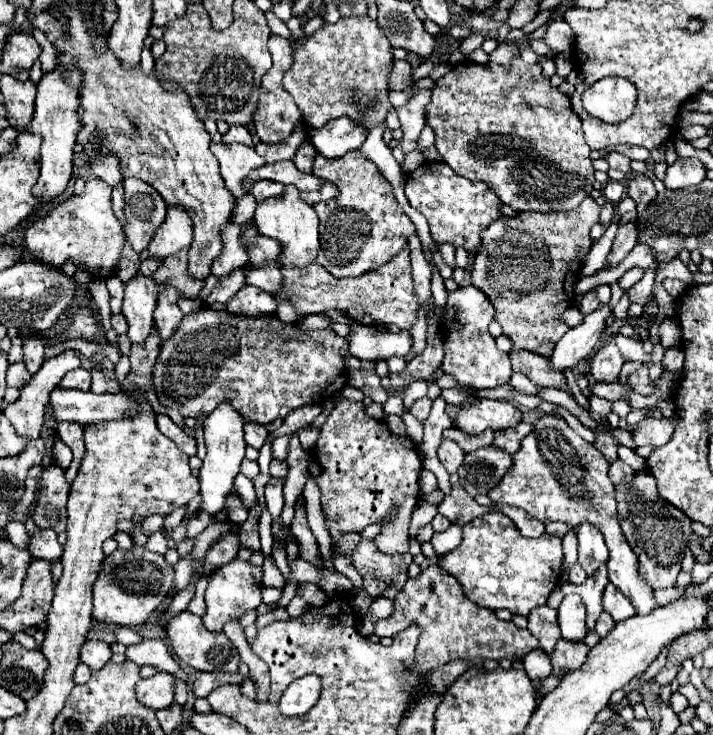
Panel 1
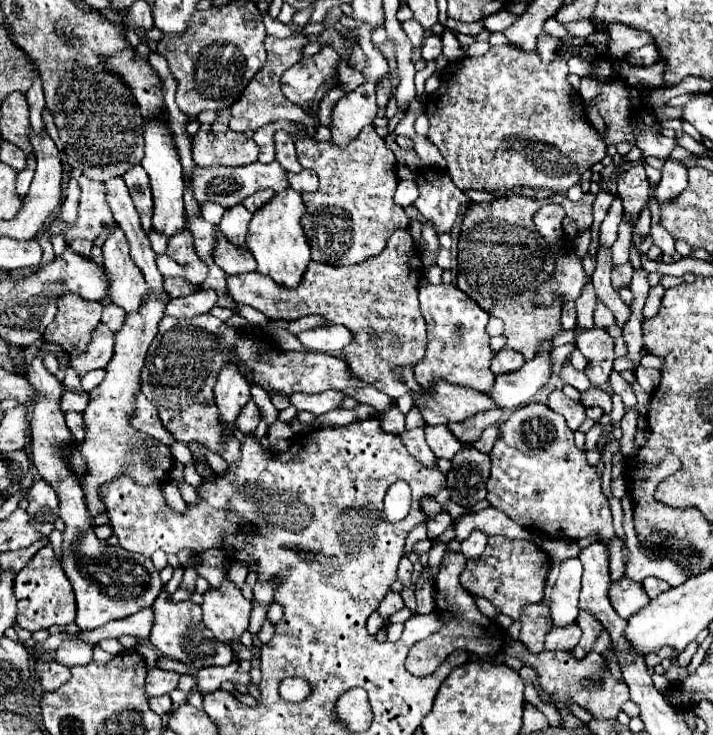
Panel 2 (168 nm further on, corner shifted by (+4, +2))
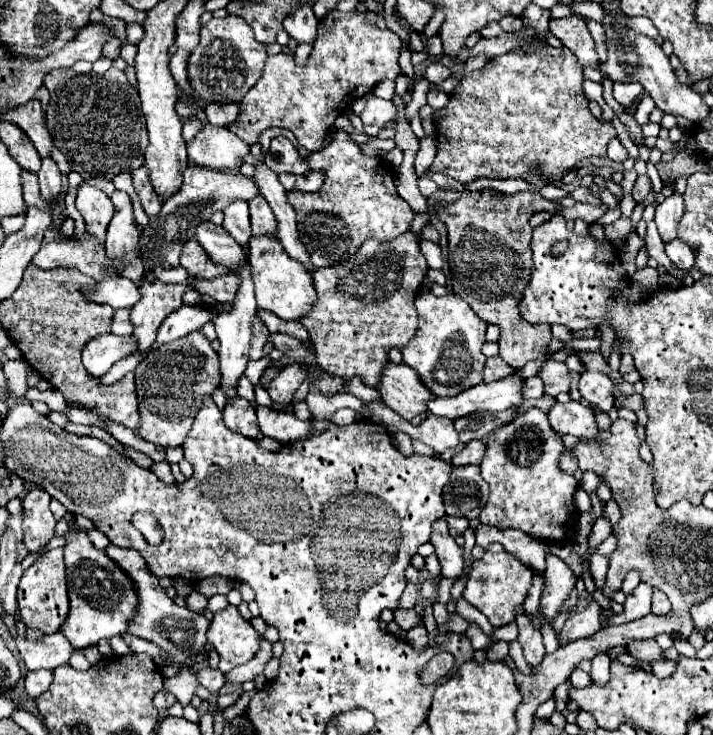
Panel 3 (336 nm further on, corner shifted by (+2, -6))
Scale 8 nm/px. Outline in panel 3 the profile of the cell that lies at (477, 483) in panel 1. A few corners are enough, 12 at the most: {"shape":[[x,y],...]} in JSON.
{"shape":[[455,466],[443,488],[447,514],[479,518],[489,486],[479,466]]}

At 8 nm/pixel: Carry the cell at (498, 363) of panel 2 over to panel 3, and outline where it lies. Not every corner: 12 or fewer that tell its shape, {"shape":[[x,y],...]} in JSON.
{"shape":[[499,356],[485,360],[483,380],[495,382],[513,374]]}

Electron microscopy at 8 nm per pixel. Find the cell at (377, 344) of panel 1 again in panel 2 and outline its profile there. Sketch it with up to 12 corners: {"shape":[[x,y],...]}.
{"shape":[[323,324],[297,336],[311,352],[341,354],[355,342],[347,326]]}

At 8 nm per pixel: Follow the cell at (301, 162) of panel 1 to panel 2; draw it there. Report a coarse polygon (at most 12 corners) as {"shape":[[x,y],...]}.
{"shape":[[287,132],[275,134],[277,162],[289,172],[301,172],[295,144]]}

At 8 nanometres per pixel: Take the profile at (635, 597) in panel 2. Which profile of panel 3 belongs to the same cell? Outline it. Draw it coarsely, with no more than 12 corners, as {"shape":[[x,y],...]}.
{"shape":[[641,582],[625,600],[615,624],[643,618],[651,612],[653,588]]}

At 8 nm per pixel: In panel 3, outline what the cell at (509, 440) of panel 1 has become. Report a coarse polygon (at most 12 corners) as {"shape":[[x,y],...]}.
{"shape":[[471,440],[451,462],[453,466],[479,464],[485,454],[481,440]]}

